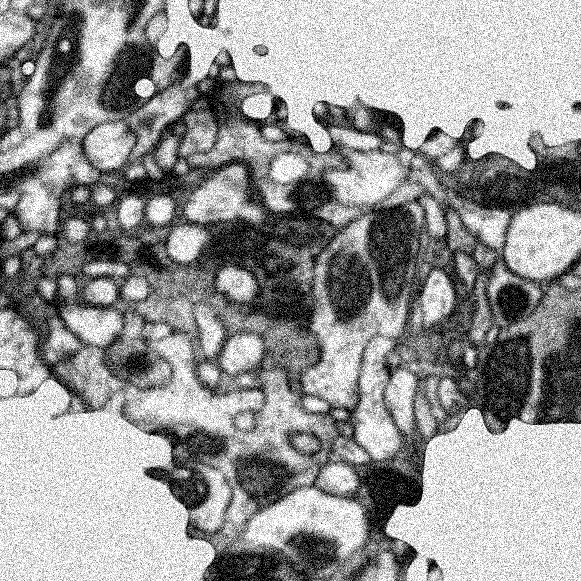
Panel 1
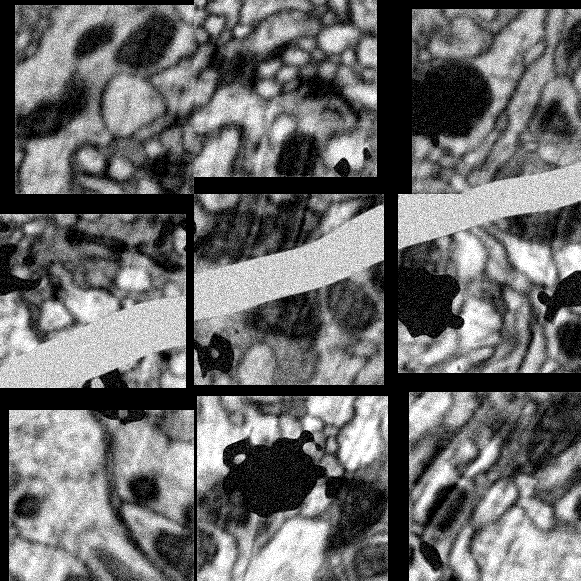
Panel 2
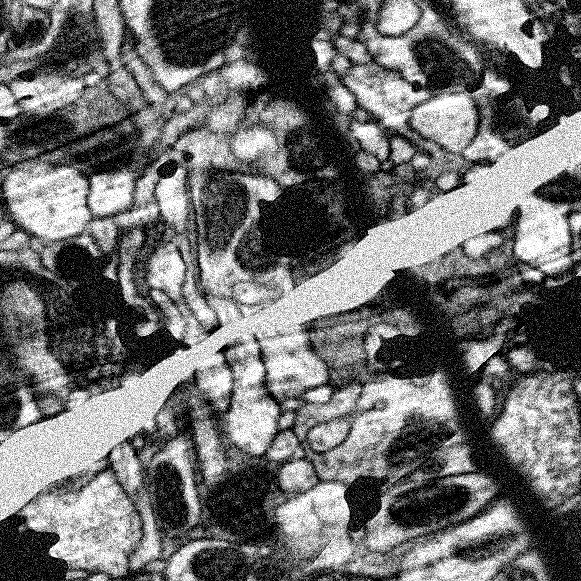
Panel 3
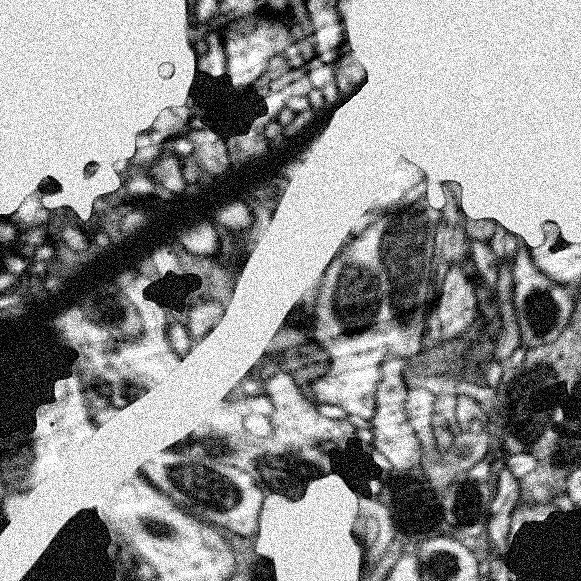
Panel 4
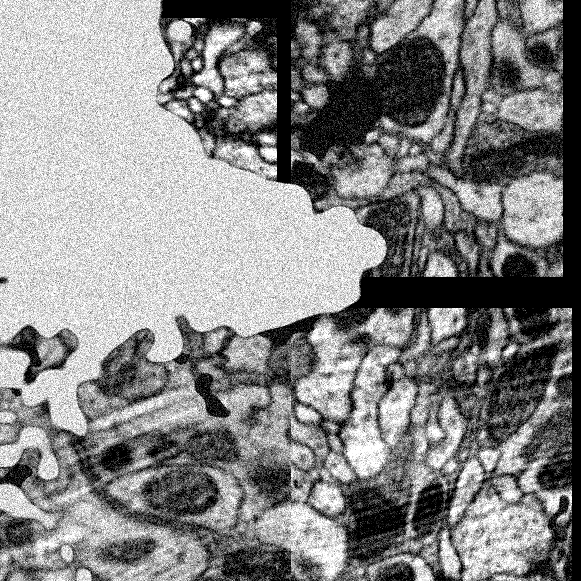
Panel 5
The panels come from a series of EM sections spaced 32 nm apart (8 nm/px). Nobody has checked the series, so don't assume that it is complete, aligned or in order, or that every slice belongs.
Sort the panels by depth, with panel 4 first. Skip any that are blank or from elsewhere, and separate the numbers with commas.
4, 1, 5, 2, 3

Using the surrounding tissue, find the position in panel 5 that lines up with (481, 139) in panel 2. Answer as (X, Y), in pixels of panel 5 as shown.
(442, 115)

